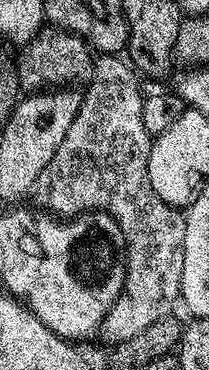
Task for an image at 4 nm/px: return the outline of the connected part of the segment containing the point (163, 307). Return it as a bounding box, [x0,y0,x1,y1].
[37,55,186,347]

